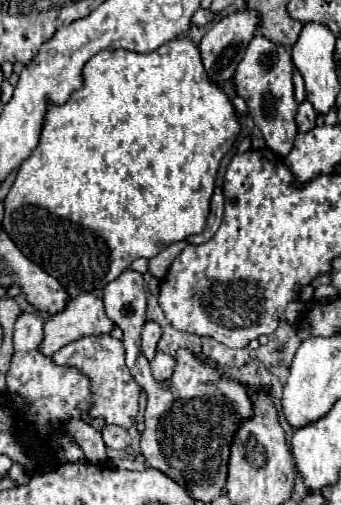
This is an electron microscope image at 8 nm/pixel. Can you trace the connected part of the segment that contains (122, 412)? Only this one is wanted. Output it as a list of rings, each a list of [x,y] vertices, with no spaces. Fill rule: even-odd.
[[[110,334],[86,336],[54,352],[52,362],[56,362],[58,366],[76,368],[80,374],[84,374],[90,380],[92,396],[90,396],[90,404],[86,410],[90,418],[102,418],[106,424],[116,424],[122,428],[130,428],[136,424],[138,396],[142,388],[124,364],[124,346],[120,340],[112,338]]]

